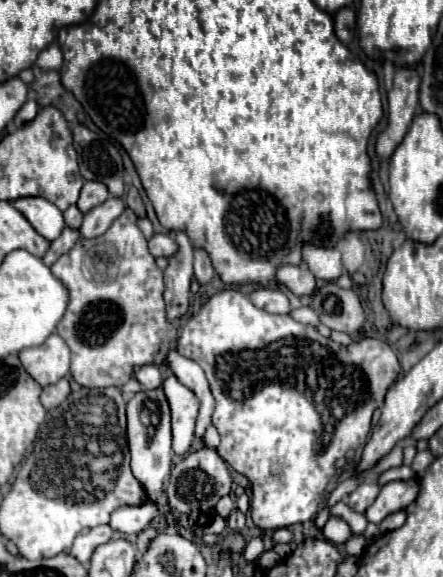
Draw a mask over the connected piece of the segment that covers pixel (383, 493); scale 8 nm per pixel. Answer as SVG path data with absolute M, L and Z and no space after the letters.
M412 478L408 482L402 482L402 480L388 482L386 486L382 486L378 498L364 512L364 516L368 522L380 524L388 514L404 510L416 496L418 496L418 480L416 478Z

